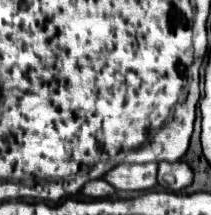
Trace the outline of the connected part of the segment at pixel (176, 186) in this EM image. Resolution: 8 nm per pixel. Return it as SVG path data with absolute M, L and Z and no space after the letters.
M182 160L172 162L172 164L168 164L168 162L158 164L158 186L166 188L166 190L180 192L186 186L190 186L192 180L194 180L194 172Z

